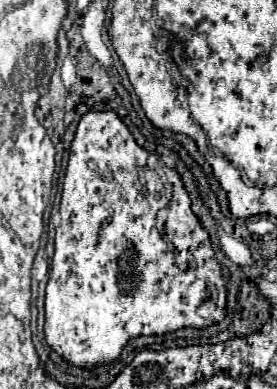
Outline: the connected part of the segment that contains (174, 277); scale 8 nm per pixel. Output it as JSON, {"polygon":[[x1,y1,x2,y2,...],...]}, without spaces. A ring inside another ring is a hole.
{"polygon":[[86,112,80,118,70,146,60,202,62,222,56,228,50,280,46,284,44,338,56,354,82,370,116,360,130,338,160,336,178,328,206,328,226,316,228,290,210,234,192,212,192,200,180,174,174,172,174,184,162,184,160,178,152,180,152,170,146,168,148,156,148,150,136,144,132,132,116,112],[128,264,140,282,130,286,130,292,122,292,118,282,122,268],[202,304,212,306,208,318,196,312]]}

